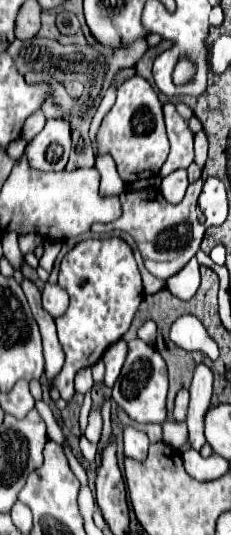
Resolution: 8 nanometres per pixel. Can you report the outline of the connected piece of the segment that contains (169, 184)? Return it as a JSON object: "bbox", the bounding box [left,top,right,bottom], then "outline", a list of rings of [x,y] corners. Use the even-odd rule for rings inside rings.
{"bbox":[161,170,189,204],"outline":[[[175,170],[169,176],[163,178],[161,182],[161,194],[165,196],[167,202],[171,204],[179,204],[185,196],[189,182],[187,182],[187,170]]]}

